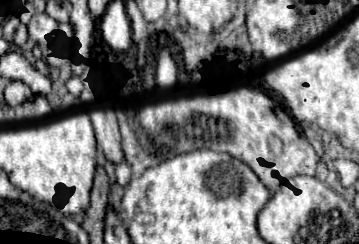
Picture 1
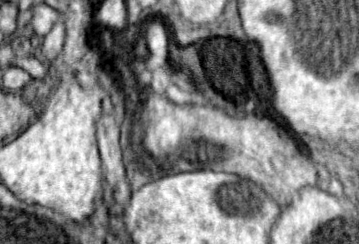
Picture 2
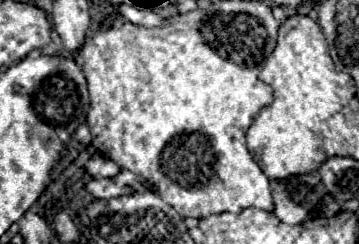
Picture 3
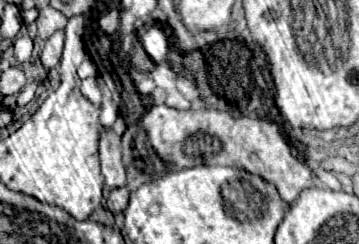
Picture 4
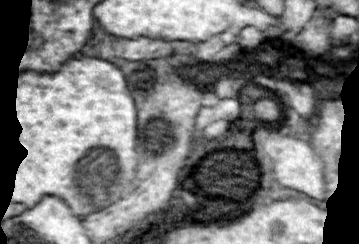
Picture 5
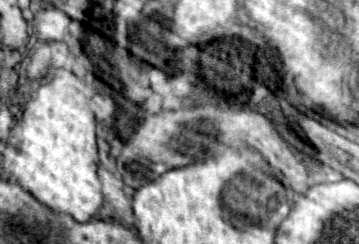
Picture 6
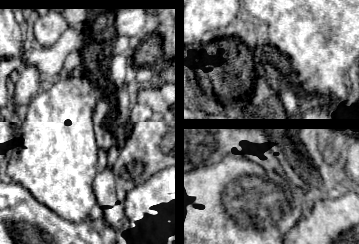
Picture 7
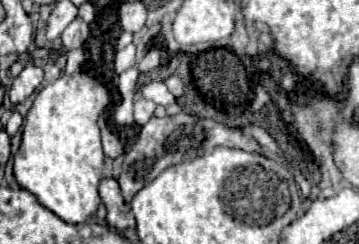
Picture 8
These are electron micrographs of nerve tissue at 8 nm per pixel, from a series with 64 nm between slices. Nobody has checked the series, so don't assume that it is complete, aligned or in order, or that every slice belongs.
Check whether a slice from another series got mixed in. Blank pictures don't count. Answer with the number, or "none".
3

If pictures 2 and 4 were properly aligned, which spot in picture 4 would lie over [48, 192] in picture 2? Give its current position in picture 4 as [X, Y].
[47, 190]

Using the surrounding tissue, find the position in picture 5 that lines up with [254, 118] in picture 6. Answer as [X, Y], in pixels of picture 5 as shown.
[165, 191]

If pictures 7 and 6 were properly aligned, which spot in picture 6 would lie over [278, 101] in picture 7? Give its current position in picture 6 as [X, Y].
[275, 101]

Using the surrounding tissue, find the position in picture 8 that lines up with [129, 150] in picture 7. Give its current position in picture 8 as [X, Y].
[138, 148]

